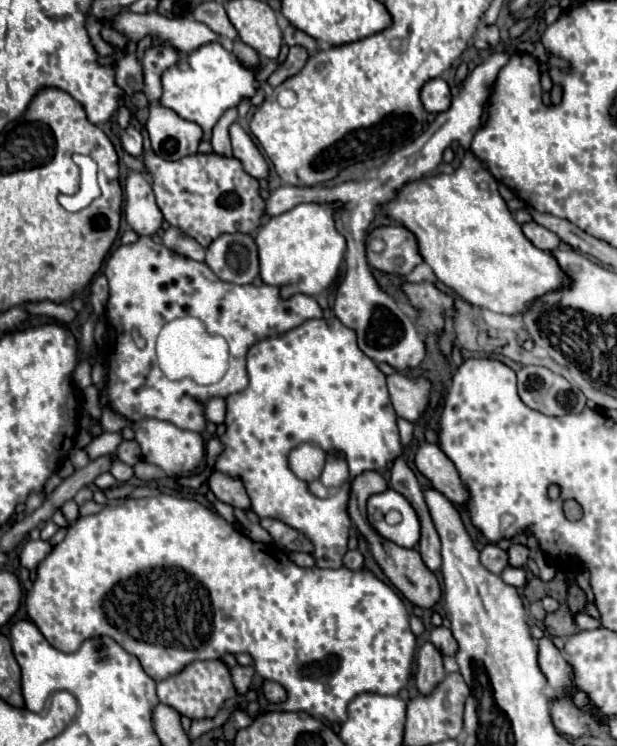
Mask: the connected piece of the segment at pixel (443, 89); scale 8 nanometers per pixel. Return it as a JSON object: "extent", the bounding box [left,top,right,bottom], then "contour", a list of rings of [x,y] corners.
{"extent":[420,78,450,112],"contour":[[[434,78],[434,80],[428,80],[422,90],[420,90],[420,98],[422,98],[422,104],[428,112],[444,112],[448,106],[450,106],[450,88],[448,84],[442,80],[442,78]]]}

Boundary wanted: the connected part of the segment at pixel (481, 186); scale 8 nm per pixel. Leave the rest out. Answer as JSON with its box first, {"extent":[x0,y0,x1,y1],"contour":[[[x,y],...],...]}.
{"extent":[384,152,572,316],"contour":[[[468,152],[456,172],[406,184],[384,212],[416,234],[424,262],[442,284],[474,306],[514,316],[524,314],[536,298],[570,286],[572,280],[550,252],[536,248],[522,234],[496,186],[488,168]]]}

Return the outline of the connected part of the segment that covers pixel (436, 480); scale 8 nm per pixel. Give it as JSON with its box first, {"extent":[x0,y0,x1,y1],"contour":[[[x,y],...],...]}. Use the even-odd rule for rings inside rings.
{"extent":[414,442,468,506],"contour":[[[420,442],[414,464],[418,472],[430,480],[432,488],[442,492],[450,502],[458,506],[466,504],[468,492],[466,488],[462,488],[462,482],[458,480],[458,472],[454,464],[450,464],[448,456],[440,450],[438,444]]]}

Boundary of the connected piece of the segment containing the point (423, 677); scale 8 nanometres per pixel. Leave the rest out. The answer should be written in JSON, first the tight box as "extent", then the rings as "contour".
{"extent":[416,640,446,694],"contour":[[[428,640],[420,646],[418,650],[418,660],[416,660],[416,686],[422,694],[432,692],[436,684],[446,676],[446,670],[442,666],[442,654],[434,648],[434,644]]]}

